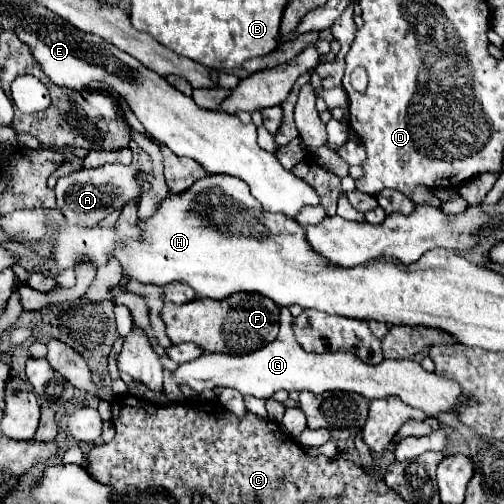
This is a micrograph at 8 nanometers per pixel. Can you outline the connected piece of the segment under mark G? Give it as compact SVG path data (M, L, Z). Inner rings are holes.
M282 307L280 309L280 333L278 337L268 343L266 347L248 353L248 355L226 355L226 353L202 353L200 357L180 363L176 371L172 371L172 379L178 385L186 385L196 393L216 387L232 387L242 395L252 395L260 399L272 397L276 391L286 389L290 391L310 391L310 393L324 393L324 391L352 391L360 393L366 399L386 399L386 397L400 397L406 405L422 409L426 415L436 417L442 411L452 411L458 401L462 401L460 385L436 375L428 373L420 363L410 359L392 361L386 359L378 365L366 365L352 353L306 353L294 337L292 331L292 313Z

